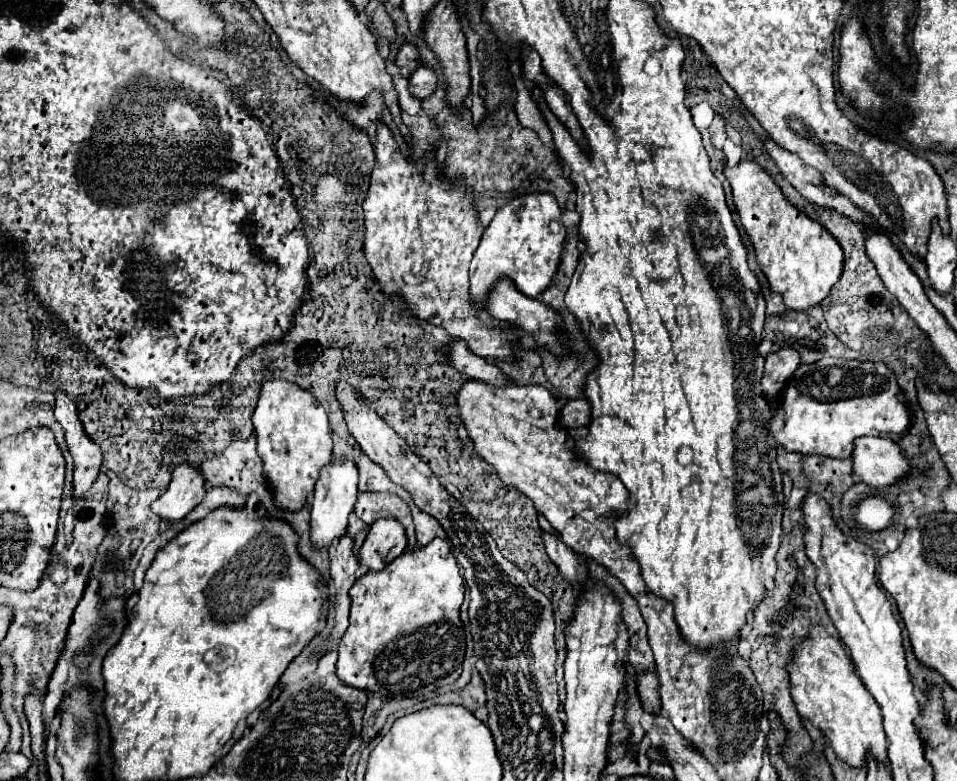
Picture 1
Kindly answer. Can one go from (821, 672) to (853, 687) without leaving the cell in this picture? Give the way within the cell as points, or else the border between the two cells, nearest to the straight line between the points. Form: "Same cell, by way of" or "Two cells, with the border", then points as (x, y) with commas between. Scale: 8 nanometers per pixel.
Same cell, by way of (837, 682)

